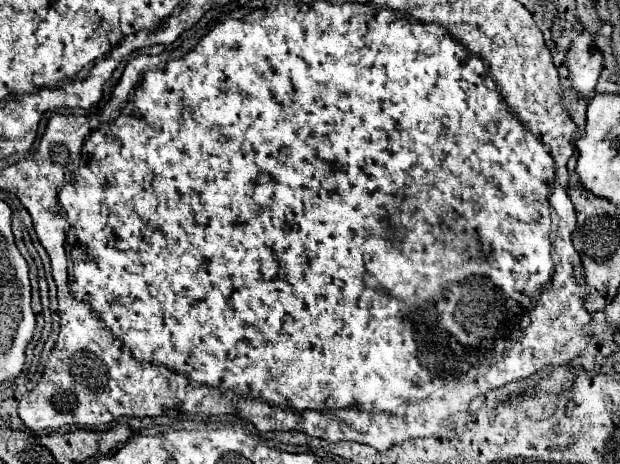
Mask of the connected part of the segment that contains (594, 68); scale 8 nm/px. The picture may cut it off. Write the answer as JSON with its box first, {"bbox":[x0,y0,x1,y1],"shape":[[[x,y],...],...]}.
{"bbox":[566,30,602,96],"shape":[[[588,30],[576,36],[566,56],[566,66],[578,96],[592,94],[602,70],[602,54],[596,46],[592,46],[592,34]]]}

